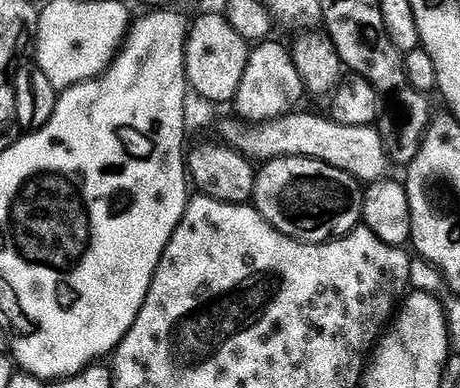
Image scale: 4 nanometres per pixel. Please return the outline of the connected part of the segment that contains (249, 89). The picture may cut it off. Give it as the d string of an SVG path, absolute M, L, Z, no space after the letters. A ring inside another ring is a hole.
M276 39L263 40L250 52L249 65L244 69L244 77L238 86L238 92L234 94L233 106L238 106L237 114L241 118L251 122L262 122L268 119L278 119L279 116L287 114L302 99L304 86L301 75L292 62L292 52L285 43L278 43Z

